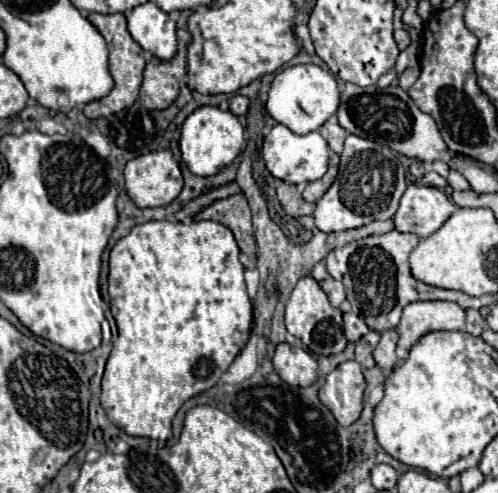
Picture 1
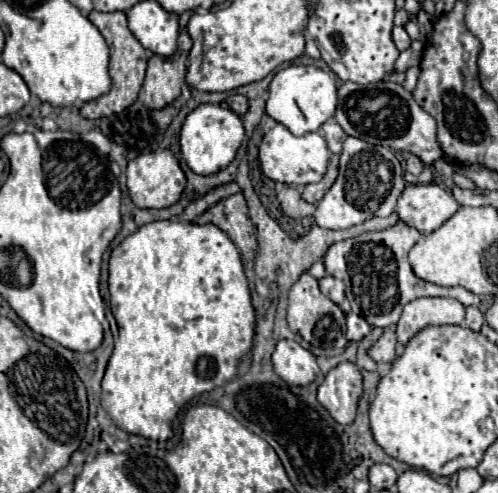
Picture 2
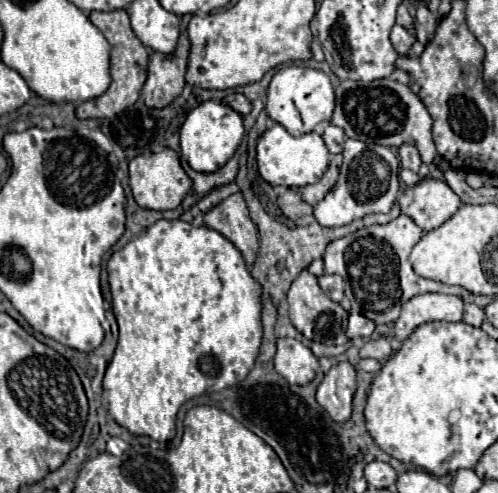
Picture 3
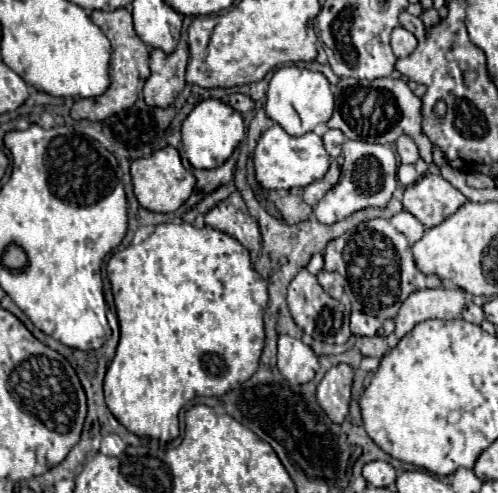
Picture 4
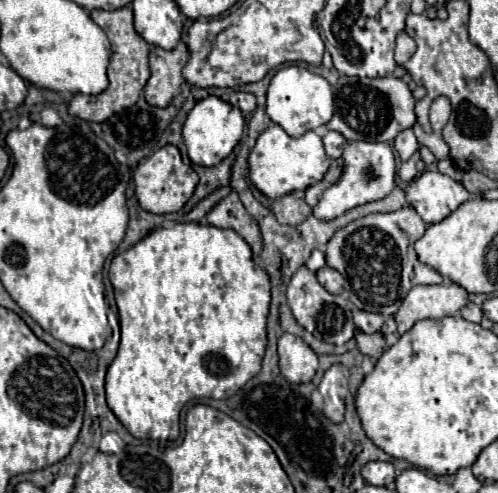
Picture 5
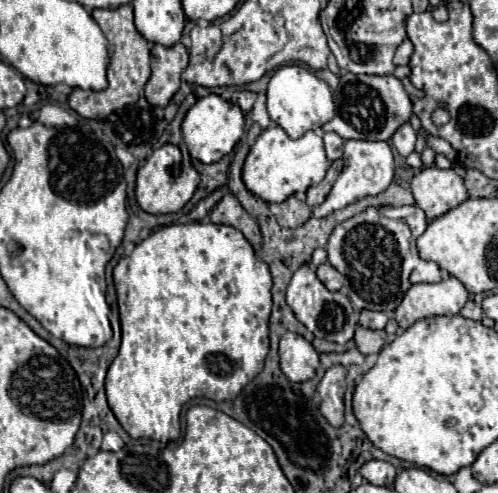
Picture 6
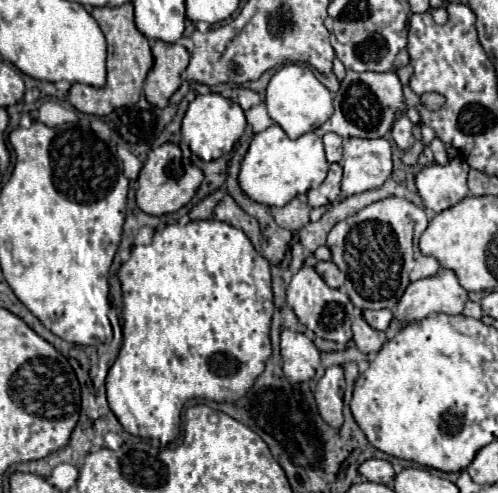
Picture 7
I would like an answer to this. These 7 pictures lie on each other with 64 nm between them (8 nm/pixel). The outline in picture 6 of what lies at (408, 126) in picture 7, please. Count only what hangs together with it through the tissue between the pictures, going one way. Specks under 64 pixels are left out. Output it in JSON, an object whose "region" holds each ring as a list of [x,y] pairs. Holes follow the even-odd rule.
{"region":[[[410,124],[400,126],[396,130],[396,134],[392,136],[392,144],[394,144],[394,148],[398,150],[398,154],[402,158],[412,154],[414,152],[414,144],[416,144],[416,132],[414,132],[414,128]]]}

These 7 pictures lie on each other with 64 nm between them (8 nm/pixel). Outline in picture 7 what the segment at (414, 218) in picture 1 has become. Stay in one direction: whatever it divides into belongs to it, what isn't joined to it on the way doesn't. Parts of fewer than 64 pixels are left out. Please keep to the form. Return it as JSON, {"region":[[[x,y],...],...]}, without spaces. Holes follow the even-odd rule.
{"region":[[[462,158],[450,160],[446,166],[426,166],[416,174],[416,190],[424,208],[434,214],[458,204],[468,196],[466,186],[468,164]]]}

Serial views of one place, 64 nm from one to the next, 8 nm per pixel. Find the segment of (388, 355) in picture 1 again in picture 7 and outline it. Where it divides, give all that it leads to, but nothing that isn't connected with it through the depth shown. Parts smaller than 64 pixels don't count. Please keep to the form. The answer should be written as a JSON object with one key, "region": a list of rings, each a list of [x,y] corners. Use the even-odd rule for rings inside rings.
{"region":[[[362,318],[354,320],[352,332],[354,332],[354,344],[356,344],[356,348],[360,352],[364,352],[364,354],[378,352],[382,348],[382,344],[386,342],[386,334],[370,328]]]}

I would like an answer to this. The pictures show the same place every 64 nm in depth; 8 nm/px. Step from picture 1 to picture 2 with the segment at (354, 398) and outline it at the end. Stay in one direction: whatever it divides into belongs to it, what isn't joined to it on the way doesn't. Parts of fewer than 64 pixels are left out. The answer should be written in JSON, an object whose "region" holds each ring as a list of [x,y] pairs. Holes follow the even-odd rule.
{"region":[[[342,362],[336,368],[332,368],[326,374],[326,380],[322,382],[322,386],[318,388],[318,402],[330,412],[330,416],[338,422],[338,424],[352,424],[356,418],[356,408],[358,408],[358,400],[362,396],[362,374],[356,368],[356,364],[352,362]]]}

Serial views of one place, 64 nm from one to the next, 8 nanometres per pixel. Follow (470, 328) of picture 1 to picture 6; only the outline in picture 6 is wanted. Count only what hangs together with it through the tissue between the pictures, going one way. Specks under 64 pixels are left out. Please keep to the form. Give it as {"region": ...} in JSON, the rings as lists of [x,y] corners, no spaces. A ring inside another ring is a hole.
{"region":[[[468,300],[466,302],[466,306],[460,310],[460,314],[464,316],[464,318],[470,318],[470,320],[482,320],[482,308],[478,306],[478,304],[474,304],[472,300]]]}

